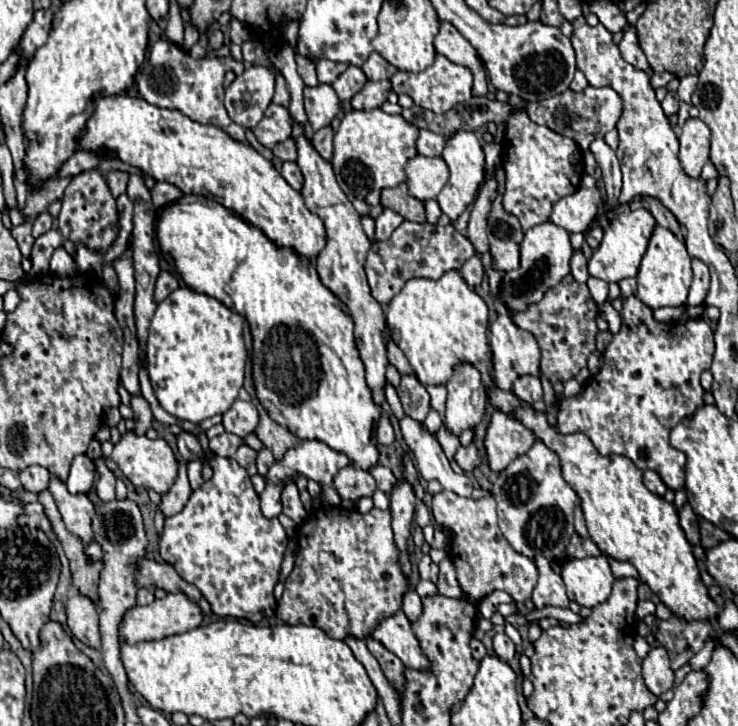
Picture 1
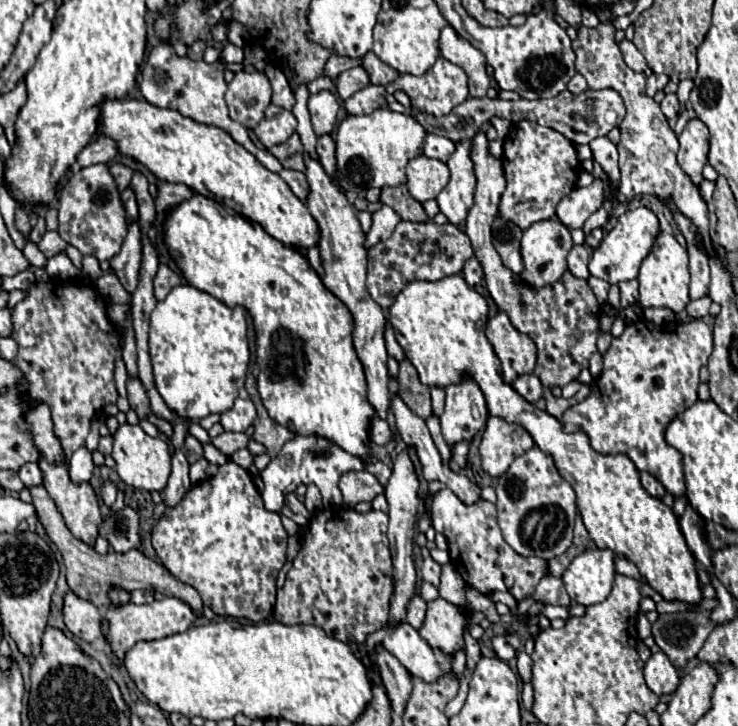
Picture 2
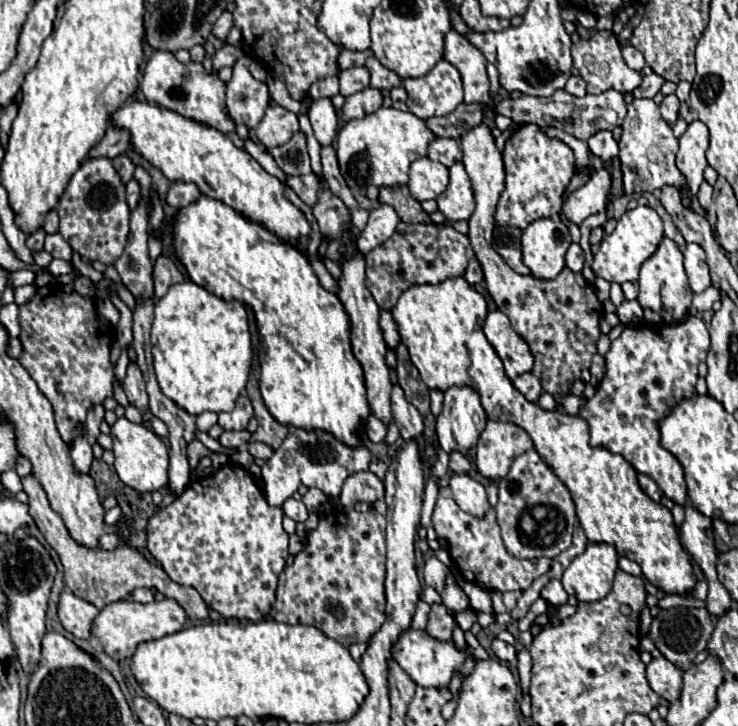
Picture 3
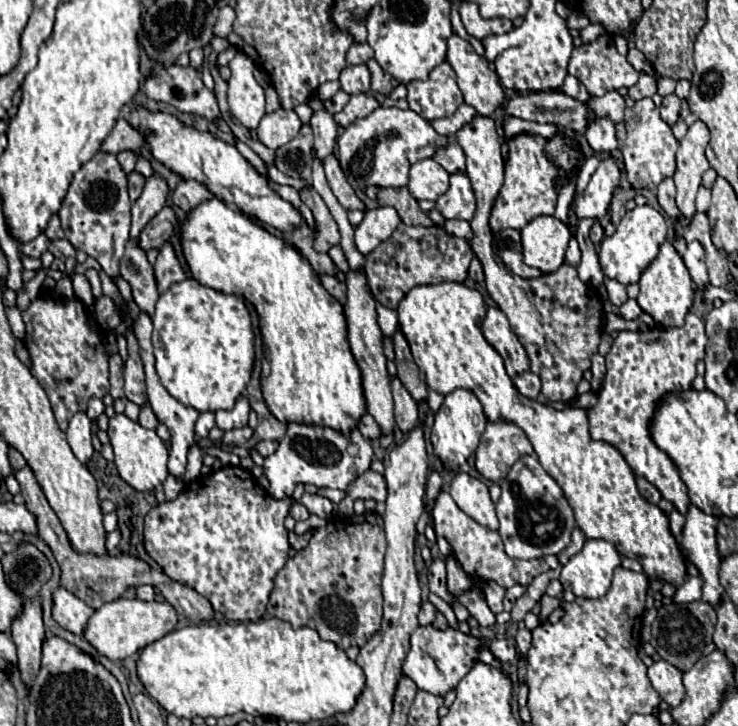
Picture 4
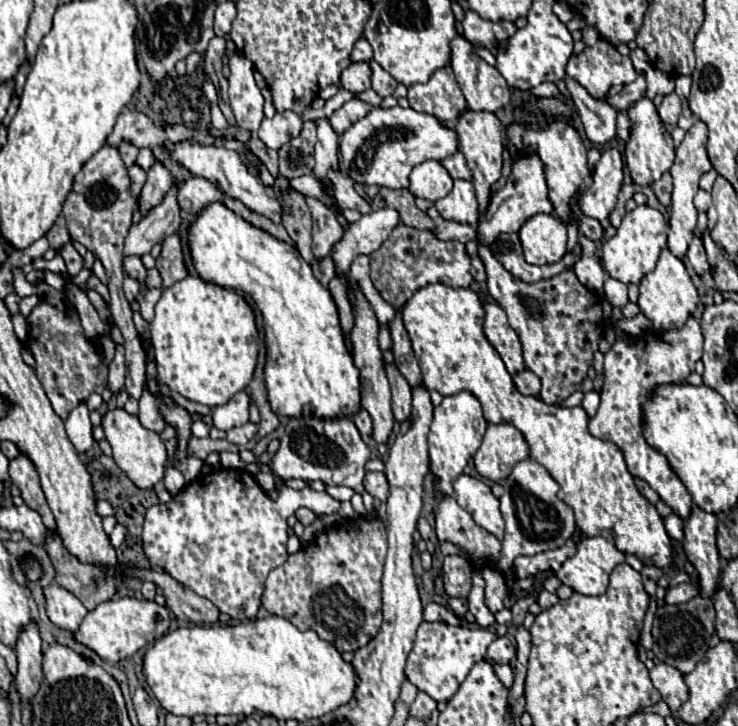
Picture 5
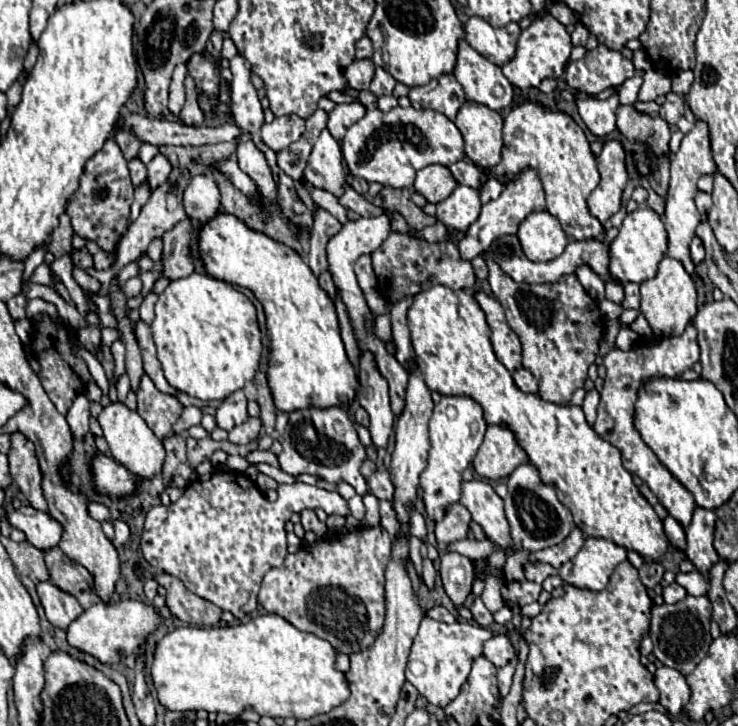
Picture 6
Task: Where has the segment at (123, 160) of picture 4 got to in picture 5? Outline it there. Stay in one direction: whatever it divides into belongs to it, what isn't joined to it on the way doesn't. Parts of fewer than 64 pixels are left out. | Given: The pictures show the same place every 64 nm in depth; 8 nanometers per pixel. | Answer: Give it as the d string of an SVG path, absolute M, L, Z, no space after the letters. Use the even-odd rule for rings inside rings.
M120 144L118 146L118 152L126 164L126 168L130 168L134 162L136 162L136 156L138 156L138 148L134 148L132 144Z

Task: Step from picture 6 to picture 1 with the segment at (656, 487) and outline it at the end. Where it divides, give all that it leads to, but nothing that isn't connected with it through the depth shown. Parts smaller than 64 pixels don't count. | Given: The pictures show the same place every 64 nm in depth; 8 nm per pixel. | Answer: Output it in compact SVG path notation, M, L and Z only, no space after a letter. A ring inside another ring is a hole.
M626 296L622 298L622 310L620 310L620 316L622 316L622 328L618 334L614 334L612 342L606 346L604 350L604 364L600 366L600 372L594 374L586 384L584 384L584 390L570 396L570 398L562 398L560 402L560 414L558 414L558 430L562 434L586 434L592 444L596 446L596 450L600 454L622 454L622 456L628 456L638 468L642 470L654 470L662 476L664 484L672 490L678 490L684 486L684 466L686 466L686 454L680 452L680 450L674 450L668 442L670 438L670 430L674 426L678 426L684 418L692 418L696 414L698 408L704 406L704 388L700 386L700 374L704 370L710 370L710 364L712 364L712 356L714 356L714 334L712 334L712 328L704 322L704 318L690 318L686 322L658 322L654 318L654 310L650 310L646 304L642 304L636 296Z

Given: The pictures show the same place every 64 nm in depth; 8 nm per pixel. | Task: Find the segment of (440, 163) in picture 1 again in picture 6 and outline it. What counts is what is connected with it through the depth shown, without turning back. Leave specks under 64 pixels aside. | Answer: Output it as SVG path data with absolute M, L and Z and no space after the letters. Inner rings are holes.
M430 164L416 172L414 190L432 204L444 200L454 188L456 188L456 180L450 174L450 170L442 164Z

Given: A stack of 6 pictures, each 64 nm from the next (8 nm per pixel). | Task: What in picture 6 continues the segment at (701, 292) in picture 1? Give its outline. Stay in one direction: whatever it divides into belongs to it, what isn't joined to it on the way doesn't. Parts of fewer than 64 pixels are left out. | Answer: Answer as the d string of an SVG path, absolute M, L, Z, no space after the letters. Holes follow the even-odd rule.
M694 236L692 244L690 244L690 256L692 262L698 266L700 262L704 262L704 248L702 248L702 240L698 240L698 236Z

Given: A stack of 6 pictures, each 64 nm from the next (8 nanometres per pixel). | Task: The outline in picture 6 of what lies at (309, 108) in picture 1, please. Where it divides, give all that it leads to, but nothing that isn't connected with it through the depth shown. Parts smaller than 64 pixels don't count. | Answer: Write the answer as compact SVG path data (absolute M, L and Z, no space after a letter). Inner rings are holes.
M322 130L320 138L316 140L304 178L314 186L332 192L334 196L342 194L342 184L346 178L342 168L342 152L338 140L334 140L328 130Z

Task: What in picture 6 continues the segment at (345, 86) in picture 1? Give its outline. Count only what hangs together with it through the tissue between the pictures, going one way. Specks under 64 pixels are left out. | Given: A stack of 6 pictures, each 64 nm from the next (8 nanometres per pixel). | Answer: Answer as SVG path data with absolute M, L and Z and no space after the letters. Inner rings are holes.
M354 60L346 68L346 72L344 72L348 88L358 90L358 92L370 88L372 76L374 76L374 64L372 64L372 60Z

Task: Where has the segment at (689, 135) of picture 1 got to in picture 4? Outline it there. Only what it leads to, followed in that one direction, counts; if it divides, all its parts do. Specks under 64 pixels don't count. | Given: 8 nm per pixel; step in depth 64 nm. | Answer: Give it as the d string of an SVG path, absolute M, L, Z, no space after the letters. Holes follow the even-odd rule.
M696 120L688 128L688 134L680 140L680 146L678 146L678 152L676 152L676 166L678 166L676 176L674 176L676 190L678 190L676 204L682 212L682 218L676 222L678 238L680 238L682 226L696 212L694 198L696 198L698 186L702 184L702 174L710 168L710 164L704 156L708 140L710 140L710 130L706 128L704 122Z

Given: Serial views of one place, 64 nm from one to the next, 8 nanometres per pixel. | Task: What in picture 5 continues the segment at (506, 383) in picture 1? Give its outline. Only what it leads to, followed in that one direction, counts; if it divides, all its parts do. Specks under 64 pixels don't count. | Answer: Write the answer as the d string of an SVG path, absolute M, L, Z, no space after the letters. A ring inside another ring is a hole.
M484 304L484 334L490 344L500 354L510 375L522 372L526 368L522 358L522 346L516 338L516 332L508 326L506 312L498 304Z

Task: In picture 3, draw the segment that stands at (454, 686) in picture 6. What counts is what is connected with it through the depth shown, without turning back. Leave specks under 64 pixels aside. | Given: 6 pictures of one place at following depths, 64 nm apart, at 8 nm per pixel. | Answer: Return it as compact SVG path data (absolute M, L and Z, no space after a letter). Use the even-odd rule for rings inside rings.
M404 630L398 640L392 646L392 656L394 660L402 666L402 670L418 684L424 688L442 688L450 684L450 678L454 676L454 670L460 670L466 658L466 652L456 650L454 642L450 644L442 644L440 640L432 640L430 636L426 636L424 630Z

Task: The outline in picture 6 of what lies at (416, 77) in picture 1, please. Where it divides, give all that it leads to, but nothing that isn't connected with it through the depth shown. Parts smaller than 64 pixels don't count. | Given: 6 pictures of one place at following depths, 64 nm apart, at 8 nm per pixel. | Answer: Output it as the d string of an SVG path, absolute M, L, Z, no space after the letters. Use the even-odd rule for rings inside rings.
M440 74L438 78L430 80L424 86L414 86L410 88L410 104L418 110L436 110L444 114L446 118L454 120L458 110L464 106L466 96L462 86L456 82L454 74Z

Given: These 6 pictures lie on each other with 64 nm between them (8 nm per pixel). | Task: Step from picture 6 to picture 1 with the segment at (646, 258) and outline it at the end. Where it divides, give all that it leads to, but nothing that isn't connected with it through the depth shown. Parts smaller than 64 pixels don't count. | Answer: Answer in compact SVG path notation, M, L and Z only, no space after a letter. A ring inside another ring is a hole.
M638 208L634 212L618 214L604 228L604 238L602 238L600 246L594 250L594 254L588 262L588 274L594 276L594 278L600 278L604 282L620 282L622 278L636 276L640 260L646 252L646 244L648 244L648 238L652 234L654 226L656 226L654 216L644 208Z

